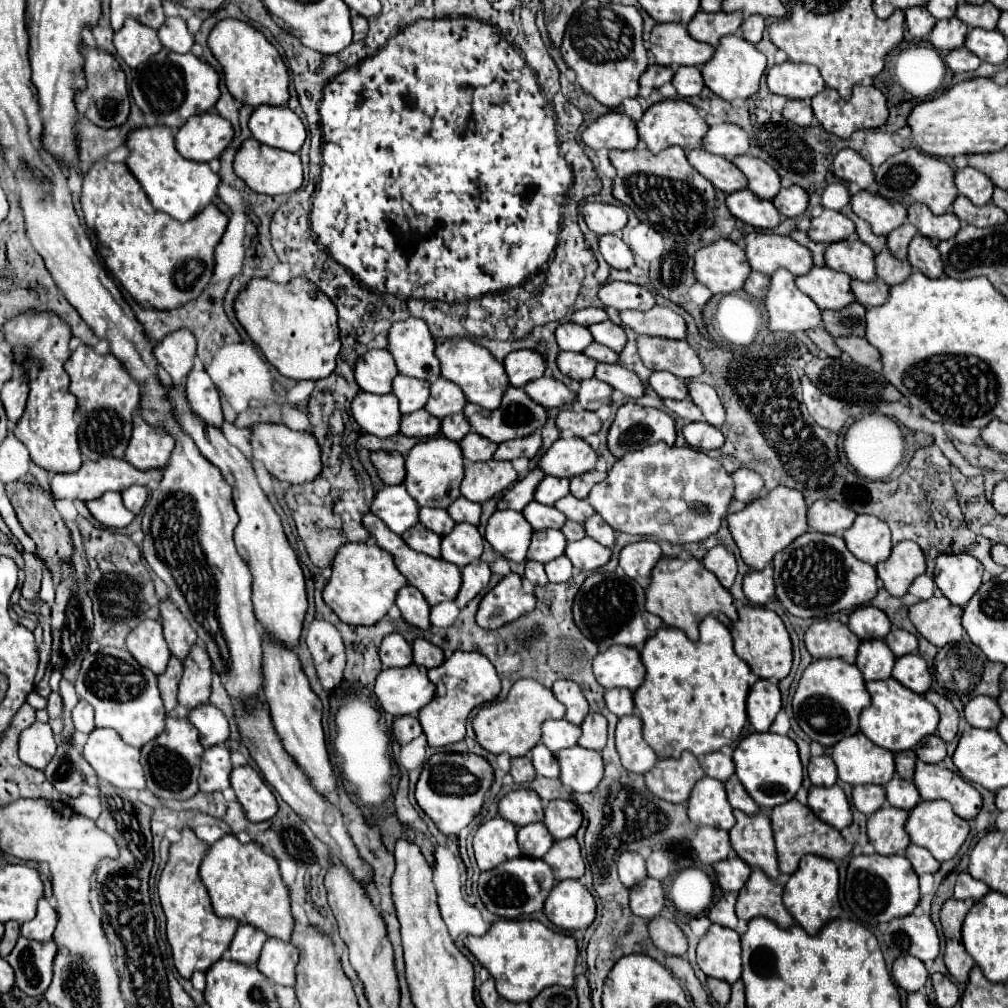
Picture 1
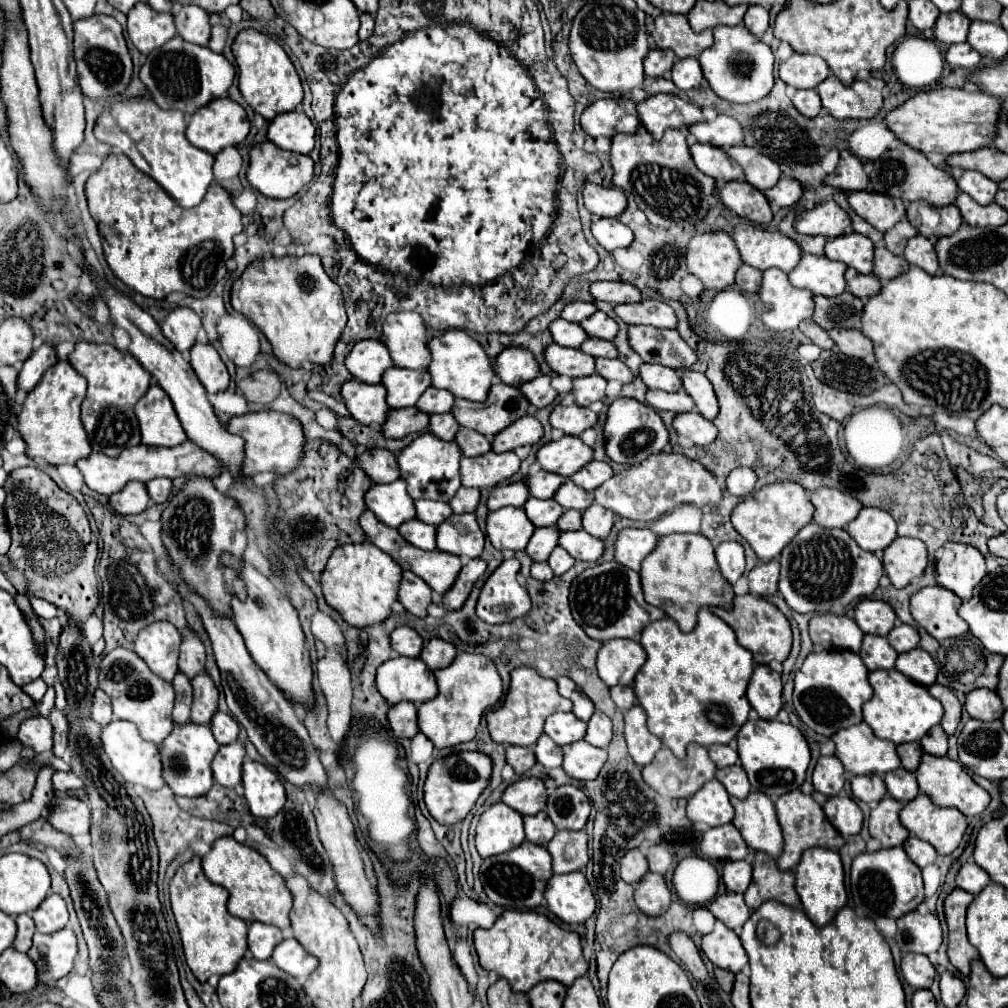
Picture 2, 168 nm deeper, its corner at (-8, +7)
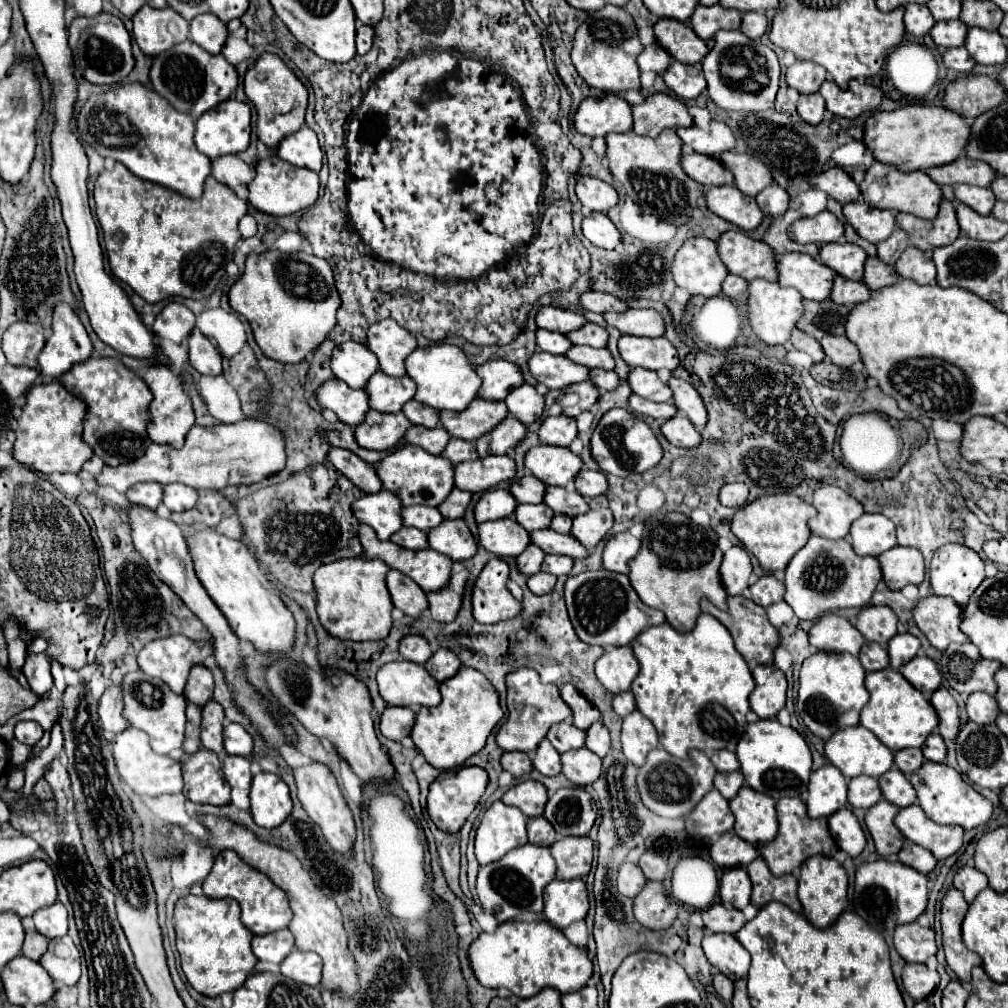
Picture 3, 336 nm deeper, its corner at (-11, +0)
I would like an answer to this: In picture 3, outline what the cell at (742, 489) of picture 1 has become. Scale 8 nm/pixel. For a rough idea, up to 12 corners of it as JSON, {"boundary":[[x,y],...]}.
{"boundary":[[728,483],[718,499],[724,507],[742,507],[748,497],[744,483]]}

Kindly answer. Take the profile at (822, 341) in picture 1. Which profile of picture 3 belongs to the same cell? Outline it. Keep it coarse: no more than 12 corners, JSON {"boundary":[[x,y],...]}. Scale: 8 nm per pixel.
{"boundary":[[794,329],[790,341],[814,363],[824,359],[820,343]]}

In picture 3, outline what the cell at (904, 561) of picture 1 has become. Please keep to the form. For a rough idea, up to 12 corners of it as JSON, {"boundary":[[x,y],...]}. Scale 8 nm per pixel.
{"boundary":[[896,545],[878,557],[882,579],[898,591],[924,581],[924,557]]}

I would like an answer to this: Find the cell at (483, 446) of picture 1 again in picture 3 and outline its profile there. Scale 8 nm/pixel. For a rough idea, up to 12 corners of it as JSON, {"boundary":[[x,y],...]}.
{"boundary":[[454,439],[442,457],[452,465],[478,459],[474,441]]}

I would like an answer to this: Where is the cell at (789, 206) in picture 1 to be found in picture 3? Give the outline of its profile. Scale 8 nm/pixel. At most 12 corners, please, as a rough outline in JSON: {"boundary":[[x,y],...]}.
{"boundary":[[776,183],[754,199],[762,213],[784,215],[790,203],[786,189]]}

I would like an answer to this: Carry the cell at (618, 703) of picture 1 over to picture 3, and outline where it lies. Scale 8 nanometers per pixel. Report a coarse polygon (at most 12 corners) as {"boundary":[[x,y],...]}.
{"boundary":[[630,691],[614,695],[612,707],[620,717],[636,709]]}

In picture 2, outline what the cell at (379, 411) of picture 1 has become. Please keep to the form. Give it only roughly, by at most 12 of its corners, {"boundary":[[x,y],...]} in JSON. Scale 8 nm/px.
{"boundary":[[359,380],[343,384],[341,394],[355,420],[385,424],[391,408],[383,384]]}

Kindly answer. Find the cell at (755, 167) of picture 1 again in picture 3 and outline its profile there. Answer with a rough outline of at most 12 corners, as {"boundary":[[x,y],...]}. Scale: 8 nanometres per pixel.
{"boundary":[[726,151],[718,159],[744,195],[772,183],[764,163]]}

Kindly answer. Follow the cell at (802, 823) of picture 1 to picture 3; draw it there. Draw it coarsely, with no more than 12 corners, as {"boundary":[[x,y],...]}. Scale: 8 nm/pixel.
{"boundary":[[798,797],[778,799],[778,835],[758,845],[770,871],[836,855],[826,819]]}

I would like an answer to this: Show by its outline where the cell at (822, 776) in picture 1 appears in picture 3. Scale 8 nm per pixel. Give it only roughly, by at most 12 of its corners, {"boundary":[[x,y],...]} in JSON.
{"boundary":[[834,765],[808,783],[808,817],[846,807],[848,781]]}

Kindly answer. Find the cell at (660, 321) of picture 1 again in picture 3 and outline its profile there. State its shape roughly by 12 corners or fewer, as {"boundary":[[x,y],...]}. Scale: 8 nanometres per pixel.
{"boundary":[[654,309],[604,313],[624,335],[664,335]]}

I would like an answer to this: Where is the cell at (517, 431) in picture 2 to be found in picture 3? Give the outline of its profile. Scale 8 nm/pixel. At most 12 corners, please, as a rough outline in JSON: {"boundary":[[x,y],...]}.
{"boundary":[[506,417],[476,439],[480,457],[504,455],[526,435],[518,419]]}

